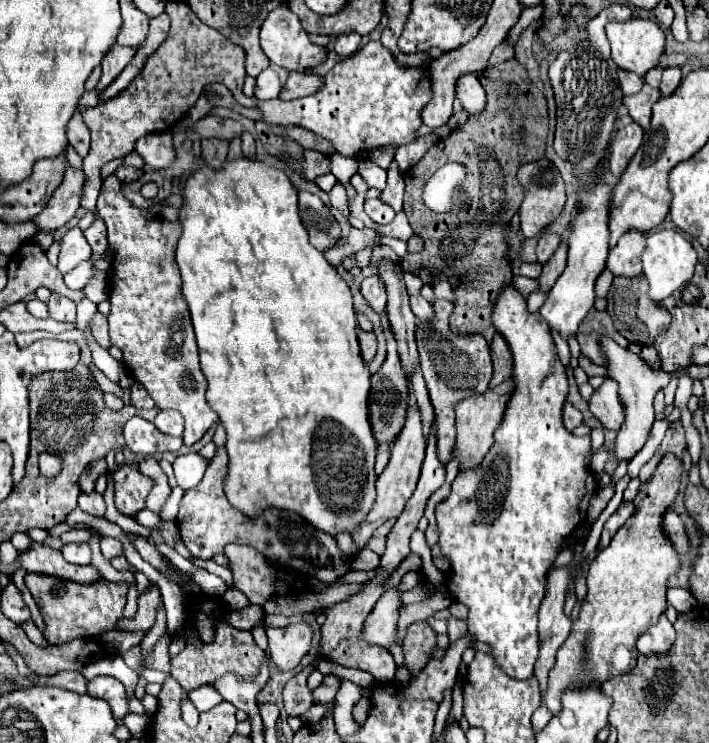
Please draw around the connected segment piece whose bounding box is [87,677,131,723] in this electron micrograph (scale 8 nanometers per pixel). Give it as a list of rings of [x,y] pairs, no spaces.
[[[95,677],[87,683],[87,693],[91,697],[99,697],[105,699],[115,715],[117,723],[123,723],[125,715],[129,715],[129,699],[127,699],[127,691],[123,687],[121,681],[113,679],[113,677]]]

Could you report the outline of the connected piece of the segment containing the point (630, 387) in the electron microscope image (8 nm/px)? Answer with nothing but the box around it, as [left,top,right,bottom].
[601,337,671,461]

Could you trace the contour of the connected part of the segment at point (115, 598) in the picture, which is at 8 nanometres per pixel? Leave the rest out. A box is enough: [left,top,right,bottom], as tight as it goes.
[25,573,127,645]

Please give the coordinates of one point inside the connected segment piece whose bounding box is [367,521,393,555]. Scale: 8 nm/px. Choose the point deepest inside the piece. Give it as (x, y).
(377, 543)

